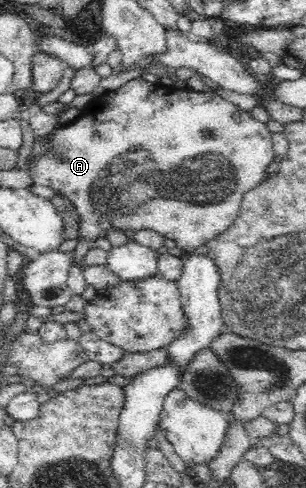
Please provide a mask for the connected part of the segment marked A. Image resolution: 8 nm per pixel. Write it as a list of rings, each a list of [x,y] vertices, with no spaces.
[[[142,76],[123,84],[117,90],[109,90],[95,97],[84,106],[81,114],[73,122],[64,127],[55,127],[47,134],[47,137],[49,137],[47,141],[51,139],[49,146],[47,146],[47,152],[41,158],[28,161],[24,165],[24,169],[31,175],[34,184],[49,186],[56,195],[64,196],[76,208],[80,216],[77,239],[85,238],[92,245],[92,242],[97,238],[106,238],[107,230],[111,230],[111,228],[123,230],[123,232],[147,229],[154,230],[166,239],[174,240],[176,246],[183,252],[191,253],[198,246],[203,246],[203,244],[227,230],[239,216],[243,194],[255,188],[266,178],[265,170],[276,156],[272,136],[273,132],[265,123],[257,121],[247,111],[223,99],[220,95],[217,95],[215,90],[197,92],[189,88],[178,89],[167,82],[159,82],[148,76]]]

